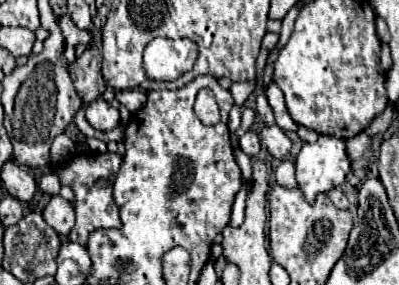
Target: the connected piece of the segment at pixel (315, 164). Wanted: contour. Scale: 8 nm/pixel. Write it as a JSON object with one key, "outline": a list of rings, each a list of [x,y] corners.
{"outline":[[[319,135],[315,143],[303,143],[295,165],[297,185],[309,203],[313,203],[317,193],[327,193],[345,183],[351,173],[345,139],[331,135]]]}

